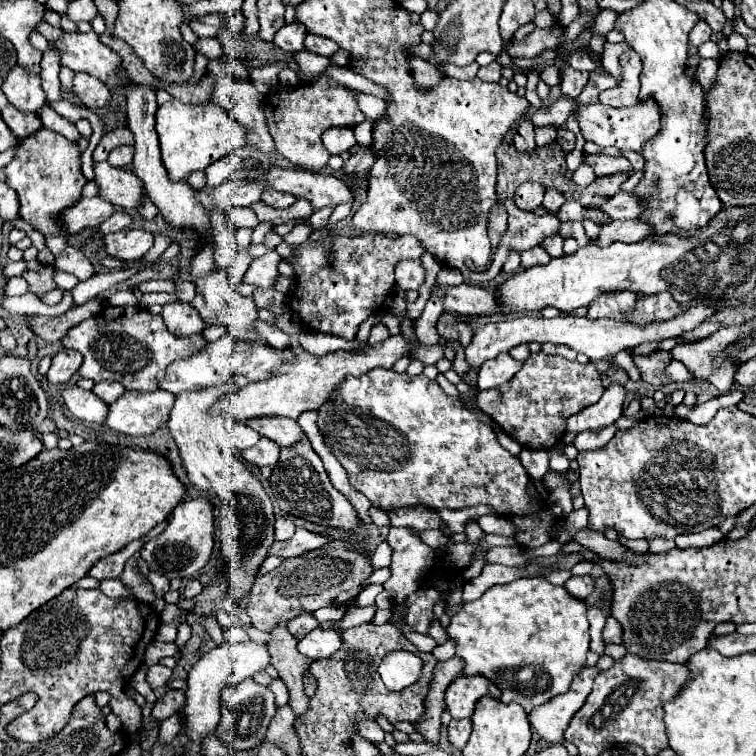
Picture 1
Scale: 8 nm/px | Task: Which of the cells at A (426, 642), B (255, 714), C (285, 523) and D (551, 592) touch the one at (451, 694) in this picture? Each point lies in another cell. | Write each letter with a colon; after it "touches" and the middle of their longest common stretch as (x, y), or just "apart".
A: apart
B: apart
C: apart
D: touches (487, 679)

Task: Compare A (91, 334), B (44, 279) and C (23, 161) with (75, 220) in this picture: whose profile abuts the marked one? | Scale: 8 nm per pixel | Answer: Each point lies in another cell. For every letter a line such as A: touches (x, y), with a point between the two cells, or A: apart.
A: apart
B: apart
C: touches (60, 215)

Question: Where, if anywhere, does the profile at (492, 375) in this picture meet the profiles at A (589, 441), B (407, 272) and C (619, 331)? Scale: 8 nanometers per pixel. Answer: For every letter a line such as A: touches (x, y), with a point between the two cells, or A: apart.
A: apart
B: apart
C: touches (492, 358)

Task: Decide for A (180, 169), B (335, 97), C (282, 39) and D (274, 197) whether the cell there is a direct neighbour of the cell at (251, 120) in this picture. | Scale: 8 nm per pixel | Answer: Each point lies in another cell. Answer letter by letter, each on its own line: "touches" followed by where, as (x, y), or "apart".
A: touches (232, 118)
B: touches (268, 127)
C: apart
D: apart

